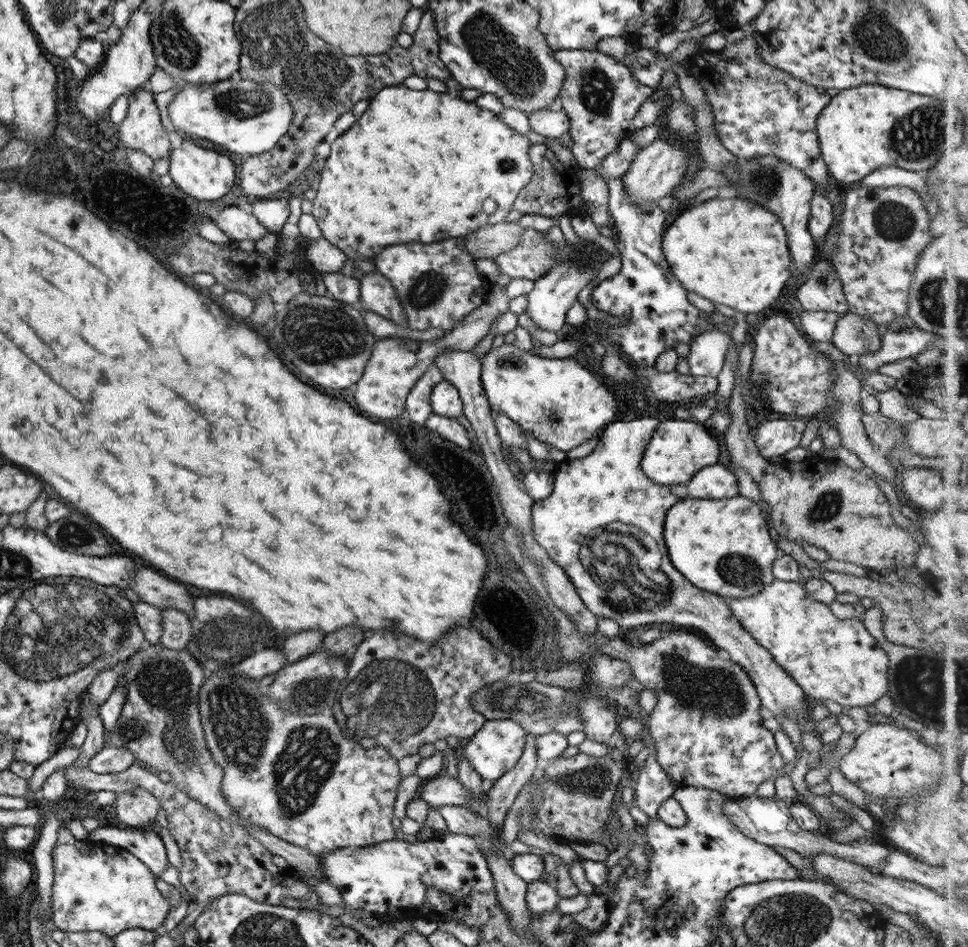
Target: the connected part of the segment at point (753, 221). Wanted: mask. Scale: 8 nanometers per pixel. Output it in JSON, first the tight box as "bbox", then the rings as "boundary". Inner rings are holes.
{"bbox":[661,196,791,314],"boundary":[[[735,196],[706,200],[670,218],[662,234],[661,250],[685,290],[743,314],[767,308],[791,276],[785,232],[777,216]]]}

